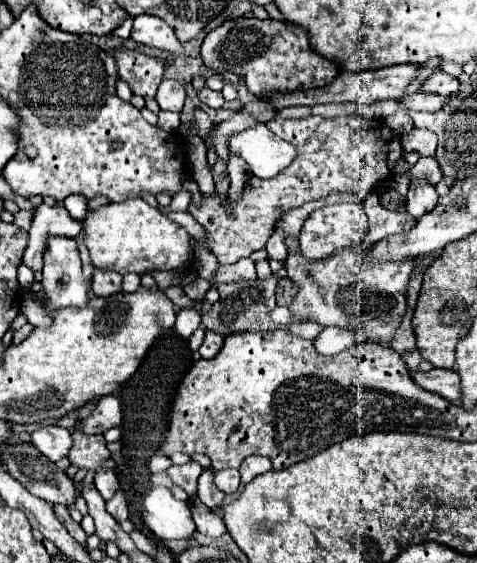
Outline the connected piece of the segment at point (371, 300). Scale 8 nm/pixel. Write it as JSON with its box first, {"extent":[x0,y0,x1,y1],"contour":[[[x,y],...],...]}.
{"extent":[278,192,416,342],"contour":[[[336,192],[326,198],[314,200],[312,204],[304,204],[300,208],[292,208],[286,212],[278,226],[284,228],[286,234],[286,246],[288,246],[288,258],[286,258],[286,270],[288,278],[298,288],[298,294],[294,296],[290,308],[294,316],[300,316],[300,320],[310,320],[320,326],[338,326],[338,328],[352,328],[354,332],[362,332],[368,342],[390,342],[402,322],[402,316],[406,312],[406,294],[408,294],[408,280],[414,270],[416,258],[408,258],[404,262],[388,262],[388,264],[348,264],[348,272],[342,270],[338,258],[330,258],[326,262],[308,264],[308,260],[300,254],[298,248],[298,232],[304,224],[304,220],[318,208],[324,208],[328,204],[336,202],[360,202],[352,198],[346,192]]]}

